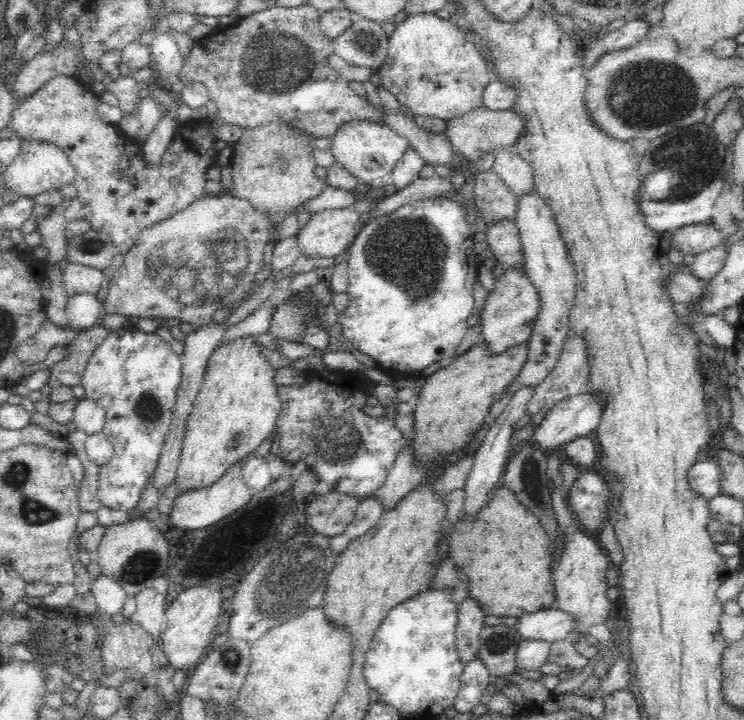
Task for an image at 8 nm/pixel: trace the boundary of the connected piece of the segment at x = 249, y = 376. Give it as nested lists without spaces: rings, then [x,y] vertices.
[[[248,335],[234,339],[232,342],[223,342],[221,345],[218,345],[210,355],[206,365],[204,378],[200,386],[200,390],[198,391],[198,396],[196,397],[196,402],[194,402],[192,413],[188,418],[185,428],[180,462],[174,482],[178,490],[181,490],[181,493],[213,485],[214,482],[216,482],[234,463],[237,463],[240,459],[249,456],[254,450],[256,450],[268,434],[270,434],[272,430],[275,430],[277,418],[281,412],[281,402],[280,397],[278,397],[278,385],[276,385],[276,382],[274,381],[276,369],[266,361],[266,359],[264,359],[264,355],[262,355],[262,351],[260,351],[260,347],[258,346],[259,344],[254,341],[254,337],[252,337],[252,335]]]

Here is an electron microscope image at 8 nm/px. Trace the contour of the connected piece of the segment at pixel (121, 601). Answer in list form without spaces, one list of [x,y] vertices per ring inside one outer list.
[[[103,574],[97,576],[91,582],[91,594],[95,597],[98,608],[106,617],[114,617],[121,614],[128,594],[109,576]]]

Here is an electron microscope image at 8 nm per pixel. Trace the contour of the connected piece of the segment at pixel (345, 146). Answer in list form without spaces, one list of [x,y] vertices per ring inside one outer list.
[[[352,120],[342,124],[342,128],[336,130],[329,153],[338,165],[350,171],[350,174],[354,175],[360,183],[377,185],[380,179],[391,173],[394,166],[402,159],[406,148],[410,148],[410,143],[384,123]]]

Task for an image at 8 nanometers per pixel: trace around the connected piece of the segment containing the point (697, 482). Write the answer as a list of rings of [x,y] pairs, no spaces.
[[[705,456],[690,466],[686,479],[688,479],[692,491],[696,491],[696,494],[710,499],[721,493],[720,476],[722,476],[722,471],[720,471],[718,461]]]

